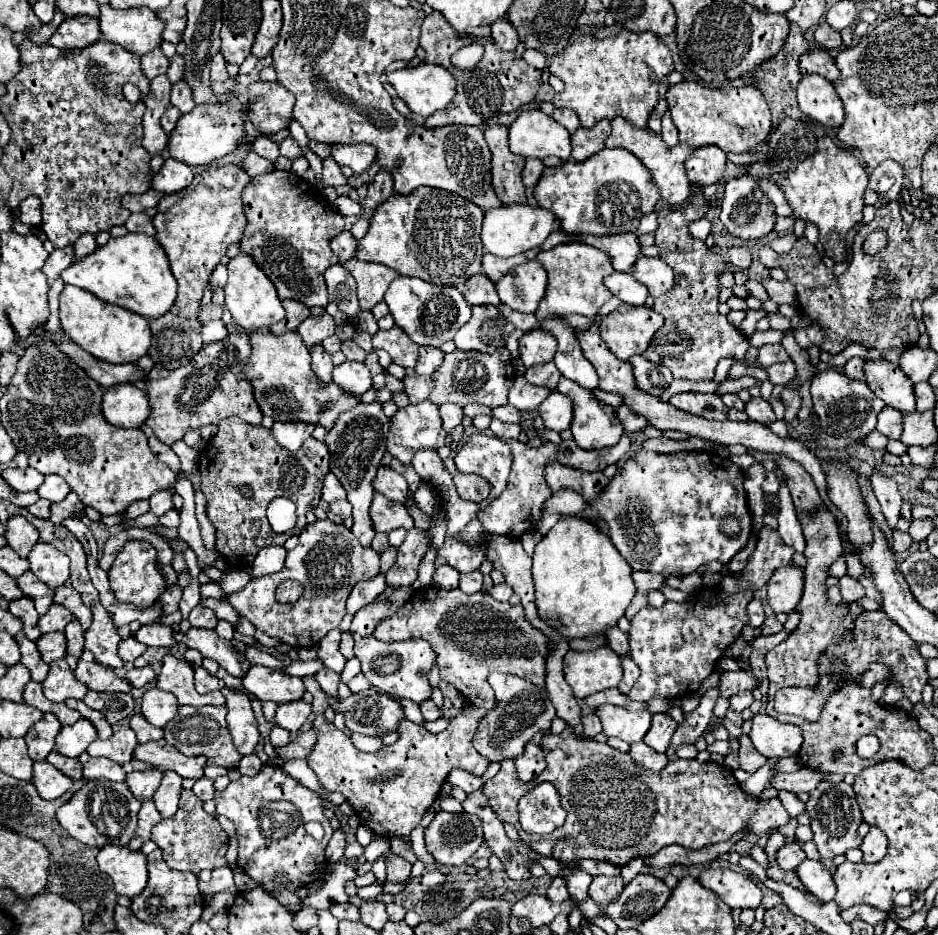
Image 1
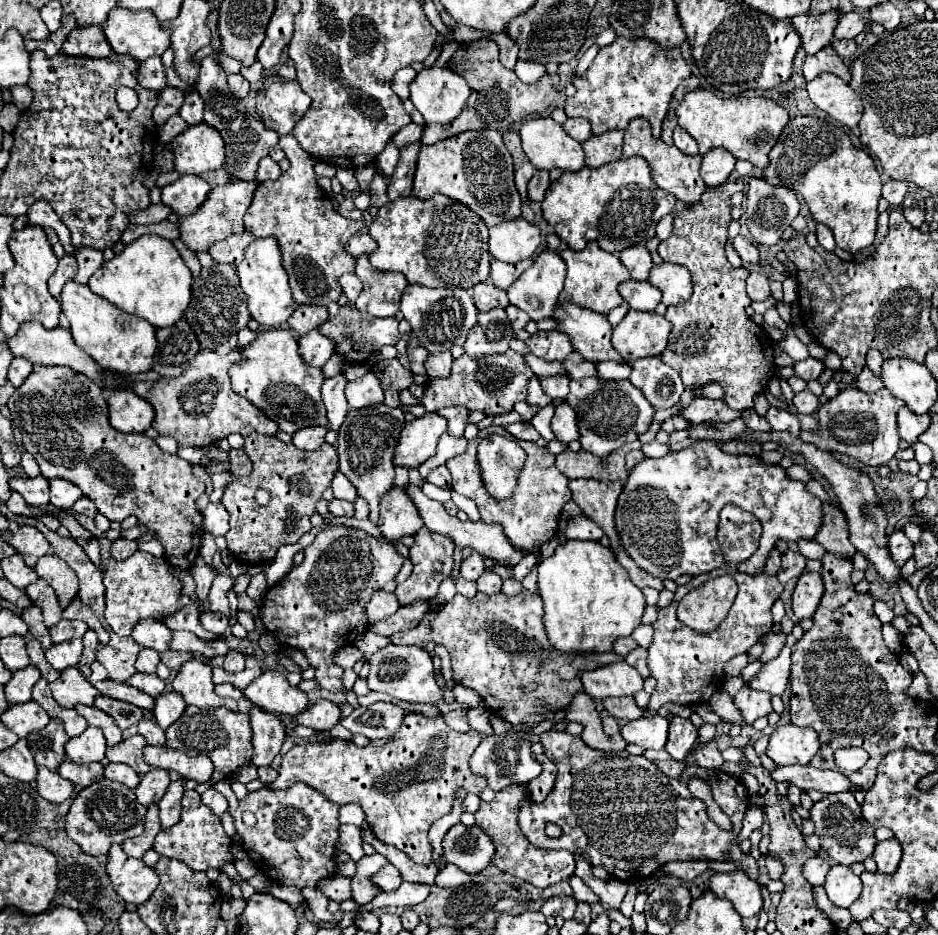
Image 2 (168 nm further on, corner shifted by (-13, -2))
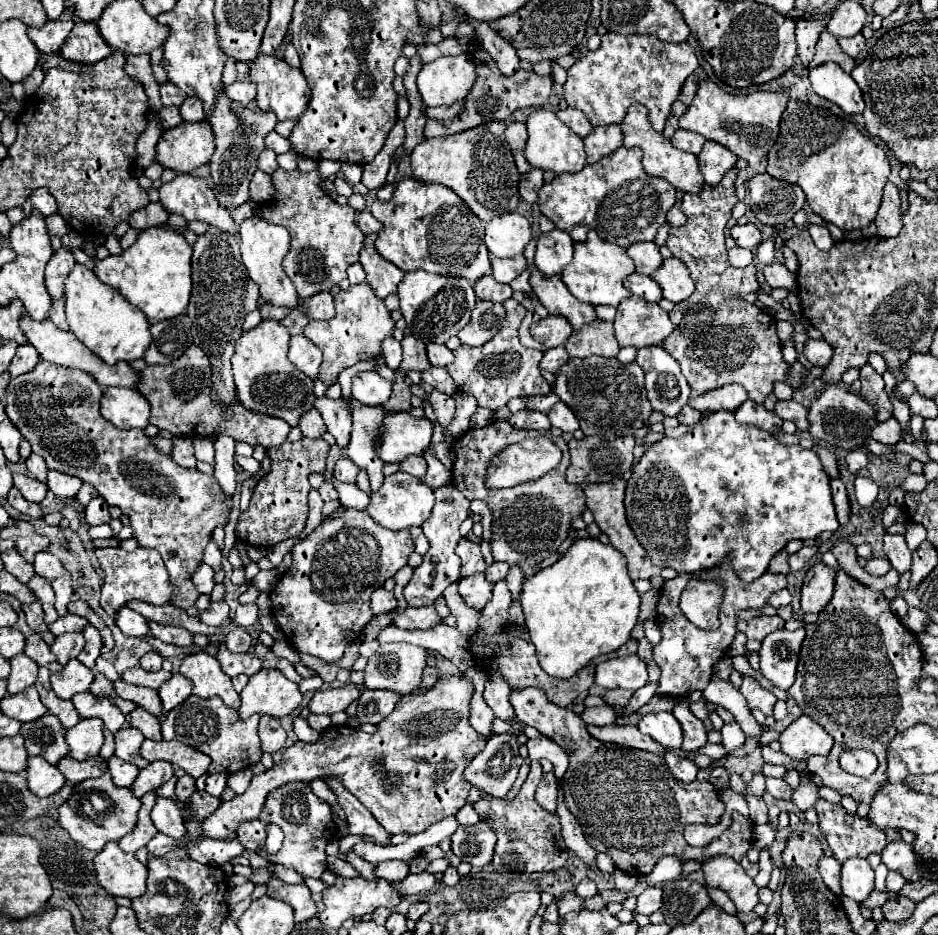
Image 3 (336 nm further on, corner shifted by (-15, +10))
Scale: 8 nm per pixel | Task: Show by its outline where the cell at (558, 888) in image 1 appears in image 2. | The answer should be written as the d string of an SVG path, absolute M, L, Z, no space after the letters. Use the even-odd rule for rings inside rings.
M550 897L542 903L540 907L544 917L562 917L562 919L572 919L576 911L576 899L572 897Z

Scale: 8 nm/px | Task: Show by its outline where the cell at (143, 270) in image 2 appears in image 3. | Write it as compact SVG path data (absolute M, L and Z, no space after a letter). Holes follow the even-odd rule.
M152 227L144 229L138 235L138 241L120 255L108 255L106 259L96 261L94 273L102 283L120 291L128 303L144 311L150 321L162 321L180 315L188 305L192 289L190 257L192 247L178 231Z

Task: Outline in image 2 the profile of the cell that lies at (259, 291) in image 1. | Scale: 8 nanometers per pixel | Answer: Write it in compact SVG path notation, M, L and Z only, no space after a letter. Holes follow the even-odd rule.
M274 237L254 239L246 247L244 261L238 265L238 277L244 293L248 295L248 309L262 327L280 327L288 321L288 317L296 309L296 303L292 299L288 275L282 267L282 253Z

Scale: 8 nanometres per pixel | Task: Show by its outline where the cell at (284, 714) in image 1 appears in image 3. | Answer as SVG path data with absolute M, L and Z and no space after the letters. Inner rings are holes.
M352 685L338 687L338 689L318 689L314 697L308 703L308 709L312 713L324 713L324 715L334 715L338 711L346 711L346 707L360 697L360 691Z

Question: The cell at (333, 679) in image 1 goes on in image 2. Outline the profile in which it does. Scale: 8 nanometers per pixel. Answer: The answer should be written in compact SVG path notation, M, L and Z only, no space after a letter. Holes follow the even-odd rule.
M342 525L328 527L320 531L314 543L304 549L304 561L298 567L294 567L284 577L284 581L268 589L268 593L262 599L262 607L260 607L262 623L282 645L298 649L308 657L310 665L316 669L314 681L320 687L328 691L342 691L344 669L338 667L332 661L332 657L336 649L354 643L356 637L368 629L366 603L370 601L374 591L378 591L384 583L392 581L398 575L402 565L404 565L404 557L398 555L396 547L390 545L388 541L376 539L374 535L368 535L362 529L352 529L352 527L342 527Z

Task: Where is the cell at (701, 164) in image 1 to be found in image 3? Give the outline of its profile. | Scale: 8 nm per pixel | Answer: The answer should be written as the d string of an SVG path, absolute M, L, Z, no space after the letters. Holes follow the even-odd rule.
M706 141L702 153L698 155L700 171L704 173L704 179L708 185L718 185L728 169L732 169L738 161L738 155L734 155L730 149L716 141Z

